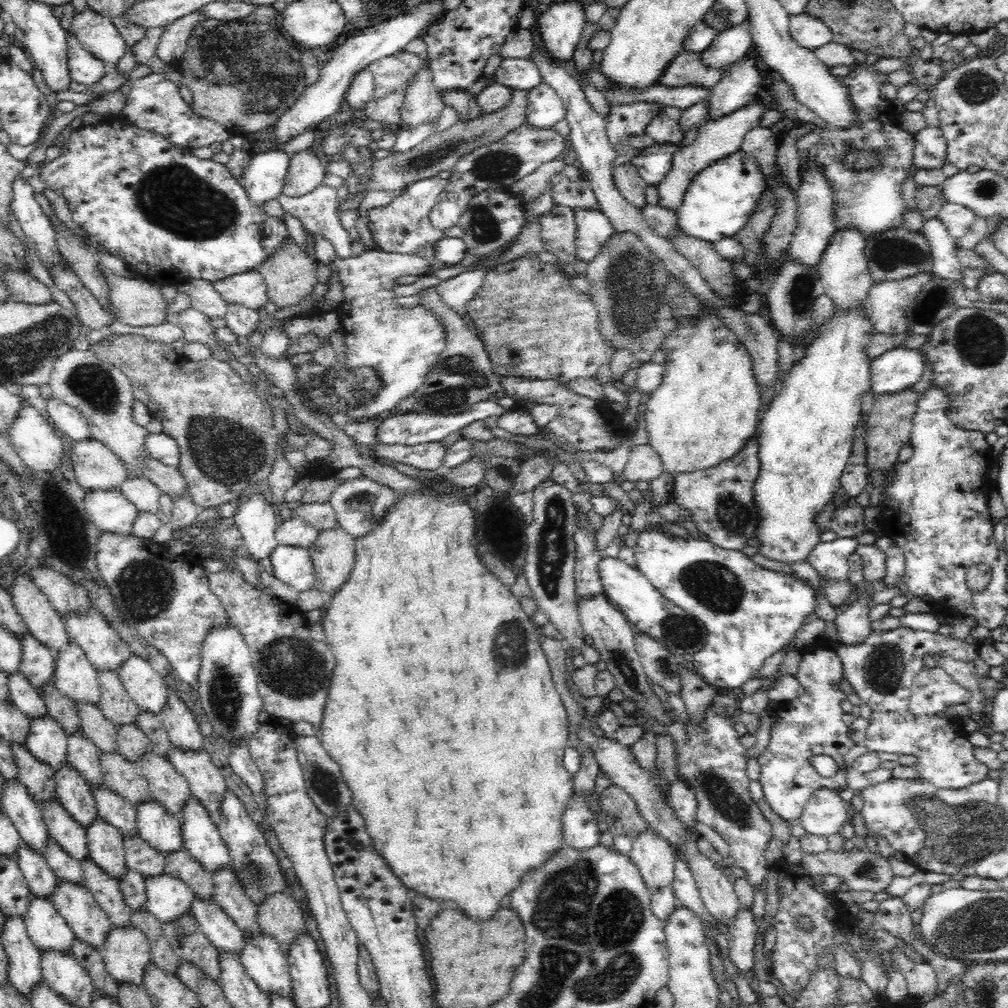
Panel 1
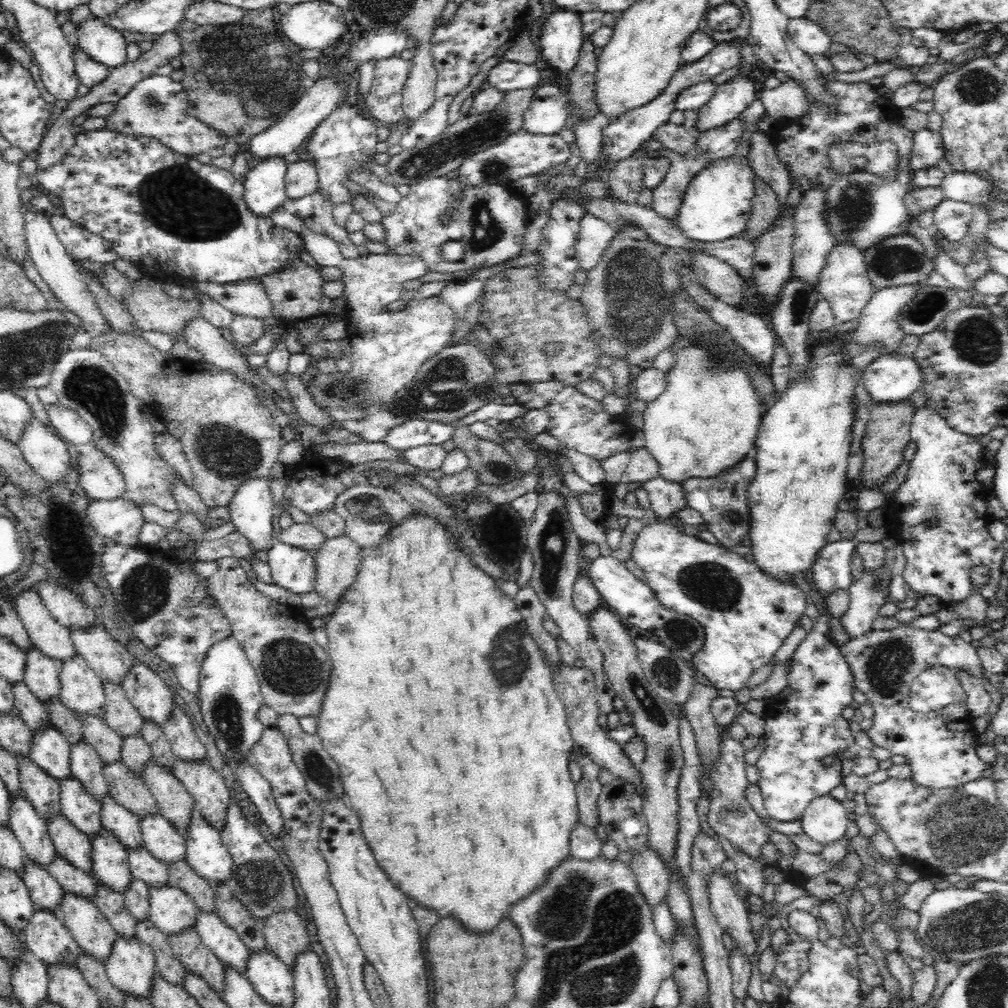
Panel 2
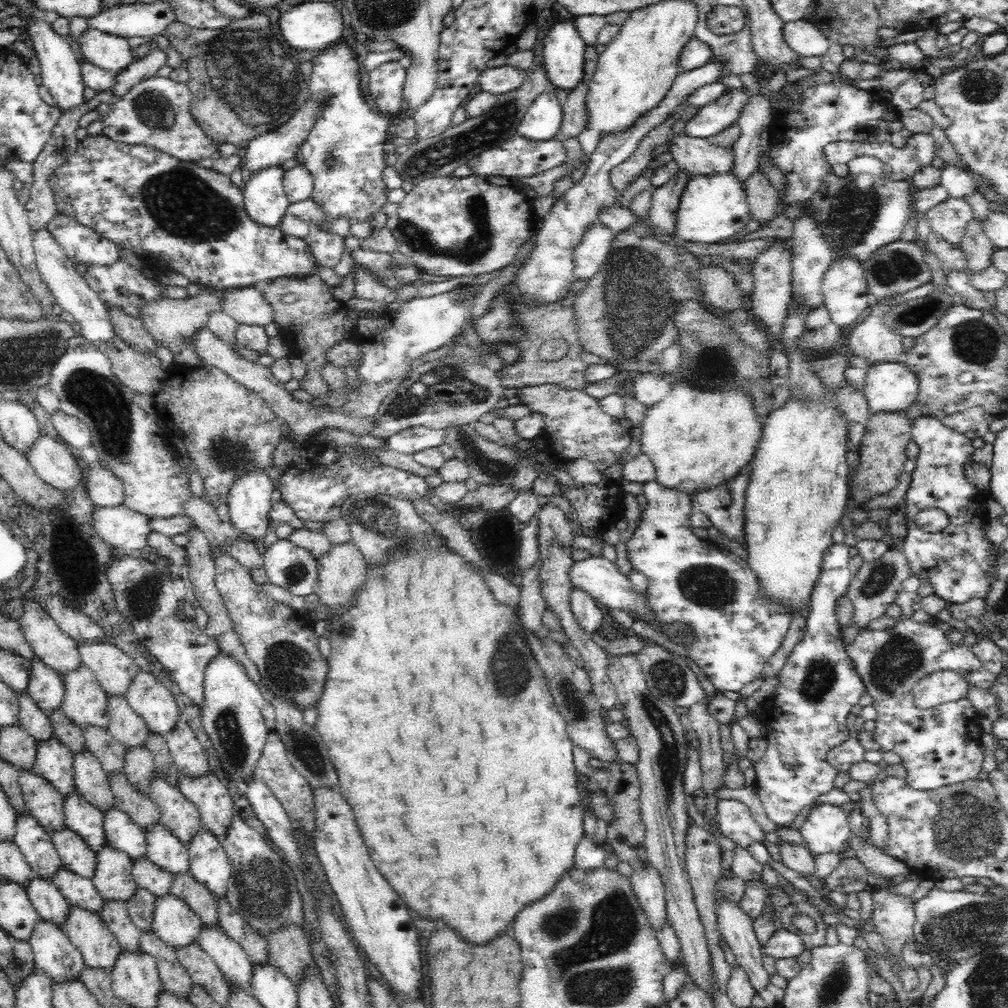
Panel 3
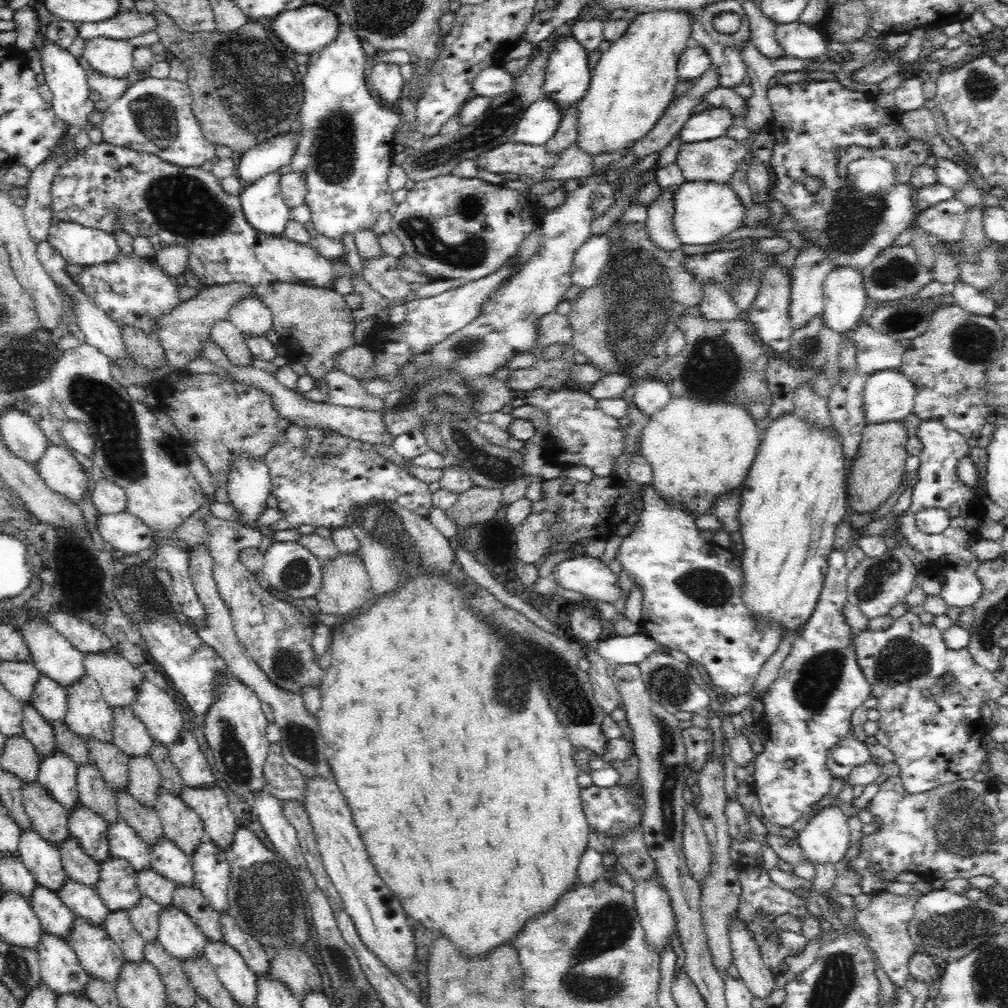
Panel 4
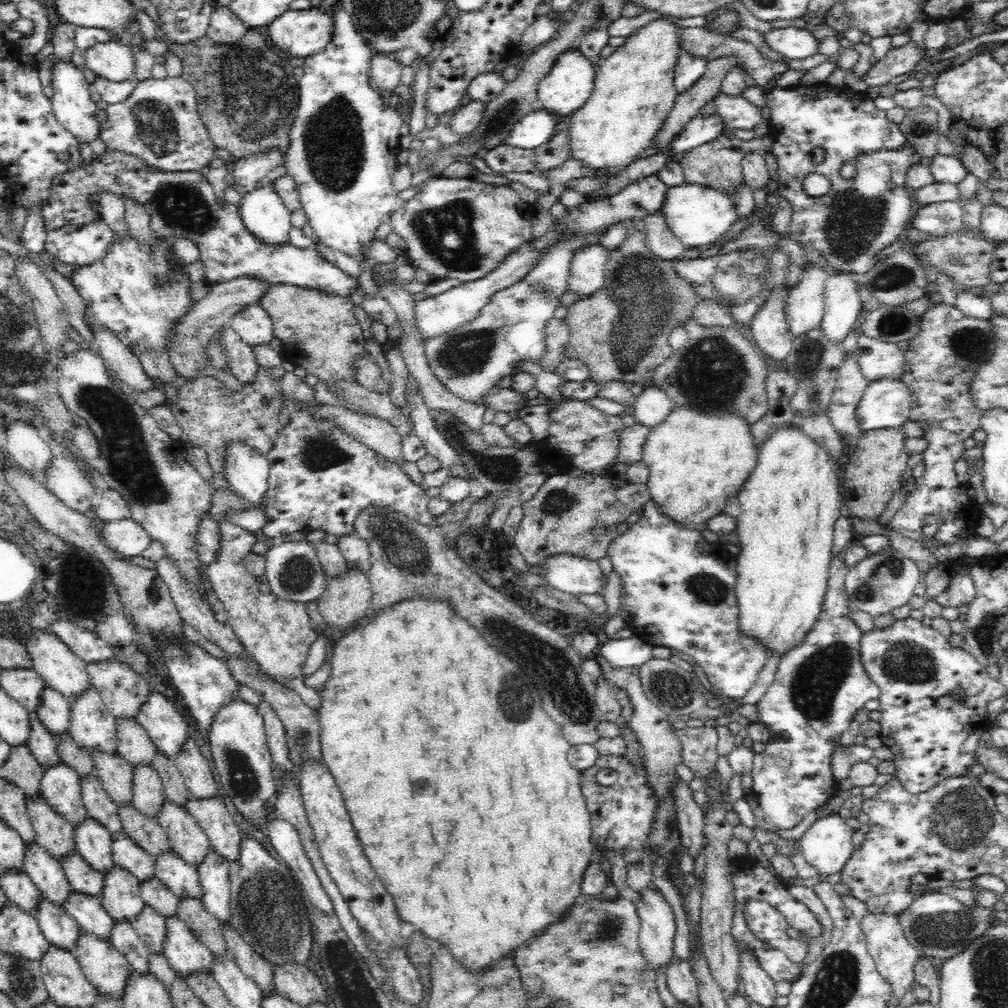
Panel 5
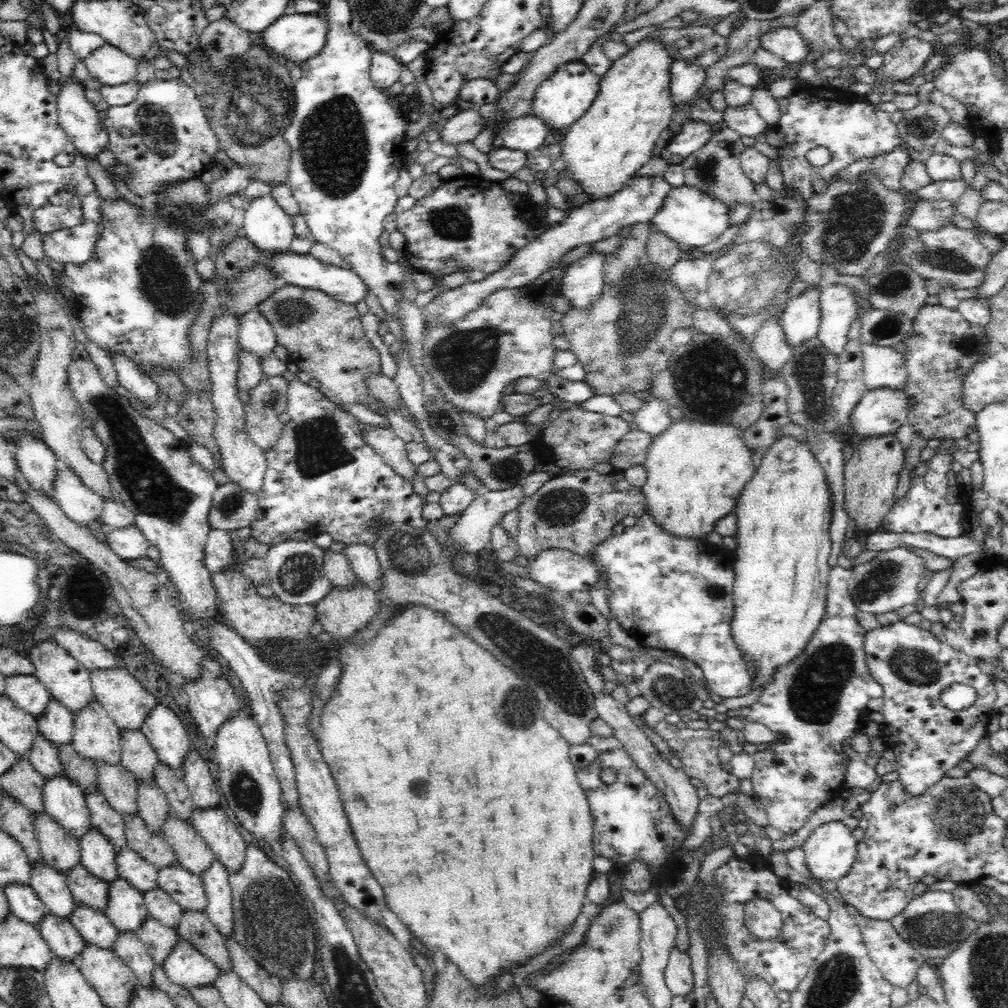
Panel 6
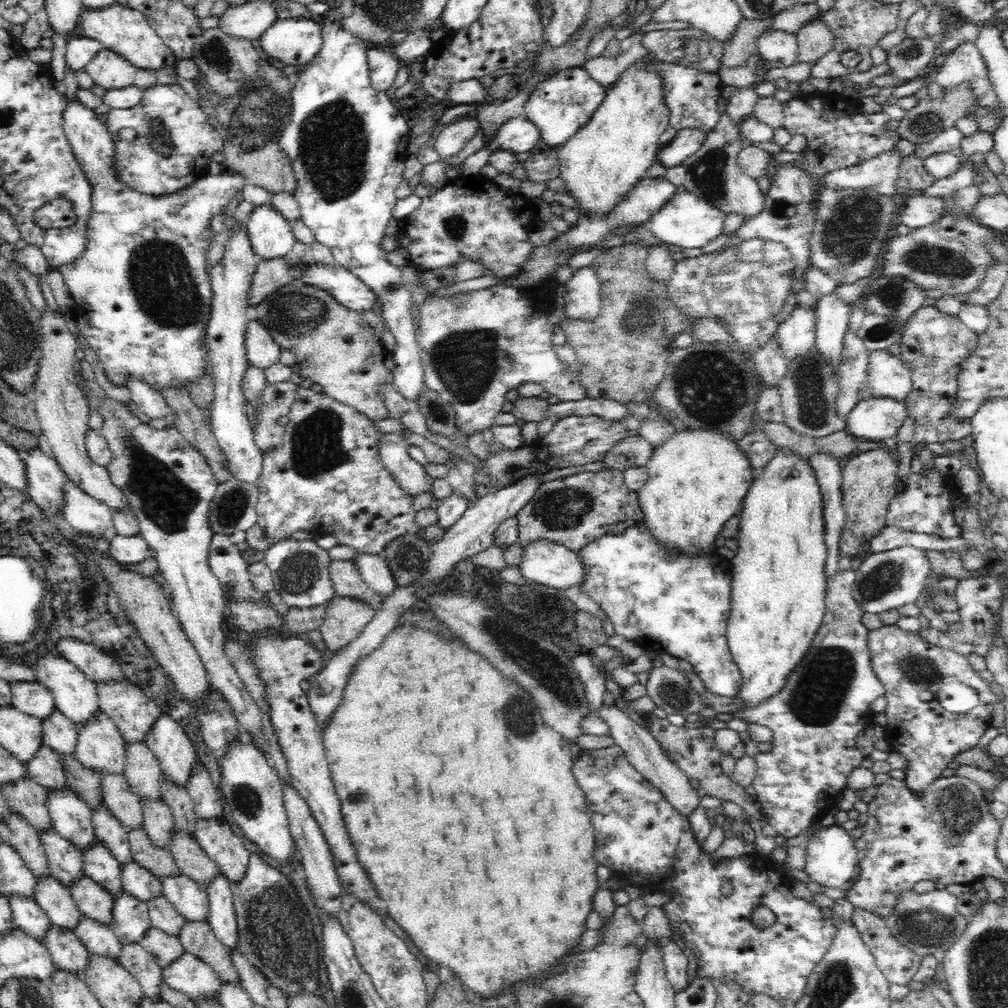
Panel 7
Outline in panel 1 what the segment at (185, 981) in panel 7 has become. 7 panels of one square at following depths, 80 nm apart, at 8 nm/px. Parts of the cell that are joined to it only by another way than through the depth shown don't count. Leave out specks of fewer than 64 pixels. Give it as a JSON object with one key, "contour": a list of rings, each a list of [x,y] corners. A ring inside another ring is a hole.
{"contour":[[[170,873],[145,877],[146,910],[160,923],[168,924],[192,910],[194,893],[180,879]]]}

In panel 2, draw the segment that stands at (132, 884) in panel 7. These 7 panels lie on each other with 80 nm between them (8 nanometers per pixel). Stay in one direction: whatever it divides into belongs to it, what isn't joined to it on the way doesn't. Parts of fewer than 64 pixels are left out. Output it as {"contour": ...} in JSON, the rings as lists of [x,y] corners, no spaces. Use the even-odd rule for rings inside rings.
{"contour":[[[112,795],[101,798],[101,821],[104,828],[118,837],[126,850],[145,846],[138,815],[118,804]]]}

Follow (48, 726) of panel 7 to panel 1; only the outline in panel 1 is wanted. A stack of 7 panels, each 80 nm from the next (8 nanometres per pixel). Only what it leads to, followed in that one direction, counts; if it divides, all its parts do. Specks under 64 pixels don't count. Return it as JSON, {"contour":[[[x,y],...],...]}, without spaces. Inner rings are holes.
{"contour":[[[26,631],[21,638],[22,658],[19,670],[35,689],[41,692],[41,688],[48,683],[54,683],[53,672],[55,669],[56,655],[46,645],[38,641],[30,631]]]}

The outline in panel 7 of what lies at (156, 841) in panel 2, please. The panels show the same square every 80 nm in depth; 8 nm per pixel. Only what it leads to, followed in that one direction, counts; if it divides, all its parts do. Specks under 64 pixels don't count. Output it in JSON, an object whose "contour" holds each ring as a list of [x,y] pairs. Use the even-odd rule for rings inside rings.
{"contour":[[[184,873],[161,878],[163,895],[189,923],[208,920],[209,900],[205,888]]]}

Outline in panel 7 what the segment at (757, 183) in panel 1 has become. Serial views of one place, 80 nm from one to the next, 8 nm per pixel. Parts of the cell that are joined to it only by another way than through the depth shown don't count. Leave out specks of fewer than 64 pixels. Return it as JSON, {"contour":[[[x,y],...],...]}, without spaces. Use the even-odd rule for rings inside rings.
{"contour":[[[680,187],[671,199],[642,226],[650,229],[663,243],[678,248],[702,248],[723,234],[726,215],[706,199],[697,197],[694,193]]]}

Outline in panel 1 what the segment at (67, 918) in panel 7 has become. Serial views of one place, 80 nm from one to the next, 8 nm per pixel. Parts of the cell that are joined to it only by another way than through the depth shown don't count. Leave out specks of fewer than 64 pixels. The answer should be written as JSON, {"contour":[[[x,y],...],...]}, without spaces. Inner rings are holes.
{"contour":[[[20,779],[4,781],[1,804],[28,849],[43,854],[50,839],[48,827],[42,818],[41,807]]]}

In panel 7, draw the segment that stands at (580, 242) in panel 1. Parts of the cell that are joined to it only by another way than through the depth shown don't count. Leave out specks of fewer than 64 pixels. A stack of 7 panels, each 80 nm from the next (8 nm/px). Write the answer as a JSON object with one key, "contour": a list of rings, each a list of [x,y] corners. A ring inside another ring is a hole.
{"contour":[[[591,265],[573,271],[566,284],[565,315],[570,319],[594,320],[601,307],[600,277]]]}

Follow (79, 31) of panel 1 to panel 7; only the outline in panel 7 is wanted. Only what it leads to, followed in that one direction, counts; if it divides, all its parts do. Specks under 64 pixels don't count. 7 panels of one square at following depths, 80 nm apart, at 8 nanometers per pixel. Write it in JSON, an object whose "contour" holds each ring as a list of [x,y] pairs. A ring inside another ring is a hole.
{"contour":[[[100,47],[96,56],[84,66],[96,86],[106,91],[122,90],[134,85],[136,68],[118,53]]]}

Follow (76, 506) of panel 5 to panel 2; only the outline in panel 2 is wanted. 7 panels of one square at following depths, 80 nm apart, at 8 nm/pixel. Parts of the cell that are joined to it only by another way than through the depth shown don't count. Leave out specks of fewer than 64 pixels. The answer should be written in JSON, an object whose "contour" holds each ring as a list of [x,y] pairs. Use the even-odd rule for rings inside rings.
{"contour":[[[32,417],[24,429],[19,448],[26,463],[48,482],[63,482],[73,468],[66,442],[38,418]]]}

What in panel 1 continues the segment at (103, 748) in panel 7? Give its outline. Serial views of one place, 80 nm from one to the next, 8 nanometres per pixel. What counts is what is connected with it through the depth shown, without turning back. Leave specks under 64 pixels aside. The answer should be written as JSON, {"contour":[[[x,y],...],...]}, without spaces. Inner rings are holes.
{"contour":[[[70,640],[68,646],[55,655],[53,678],[60,693],[75,703],[84,701],[100,706],[97,670],[88,660],[84,649]]]}

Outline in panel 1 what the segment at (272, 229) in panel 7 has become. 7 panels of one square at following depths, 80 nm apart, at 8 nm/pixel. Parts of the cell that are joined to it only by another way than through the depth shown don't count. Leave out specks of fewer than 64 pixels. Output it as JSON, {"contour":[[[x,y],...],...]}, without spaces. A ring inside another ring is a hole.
{"contour":[[[283,150],[262,152],[249,158],[243,177],[246,194],[252,204],[261,207],[282,193],[289,159]]]}

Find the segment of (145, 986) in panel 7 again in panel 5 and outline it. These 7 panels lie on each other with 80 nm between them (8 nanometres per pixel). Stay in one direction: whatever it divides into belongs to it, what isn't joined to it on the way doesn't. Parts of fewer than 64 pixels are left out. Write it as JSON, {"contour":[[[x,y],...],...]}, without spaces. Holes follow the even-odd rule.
{"contour":[[[115,922],[109,942],[126,958],[134,973],[146,974],[149,971],[149,947],[135,932],[131,922]]]}

